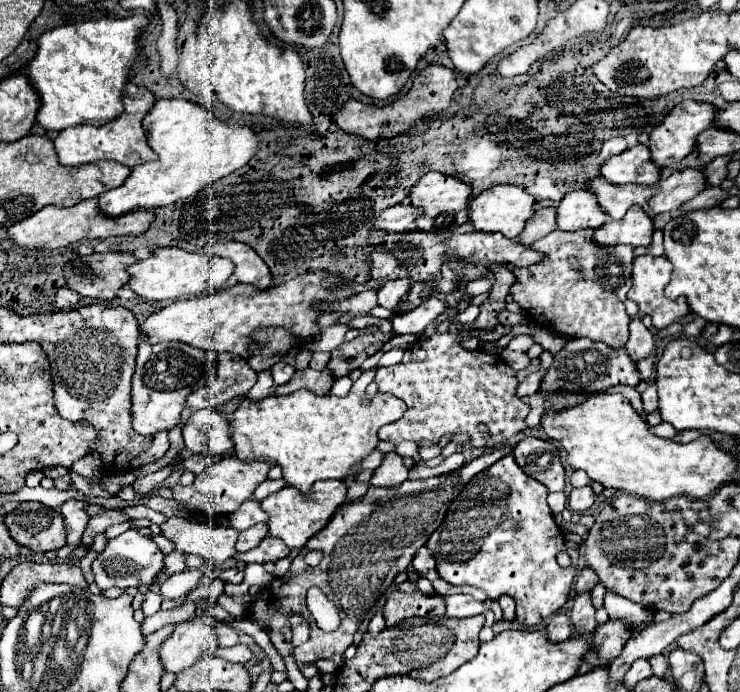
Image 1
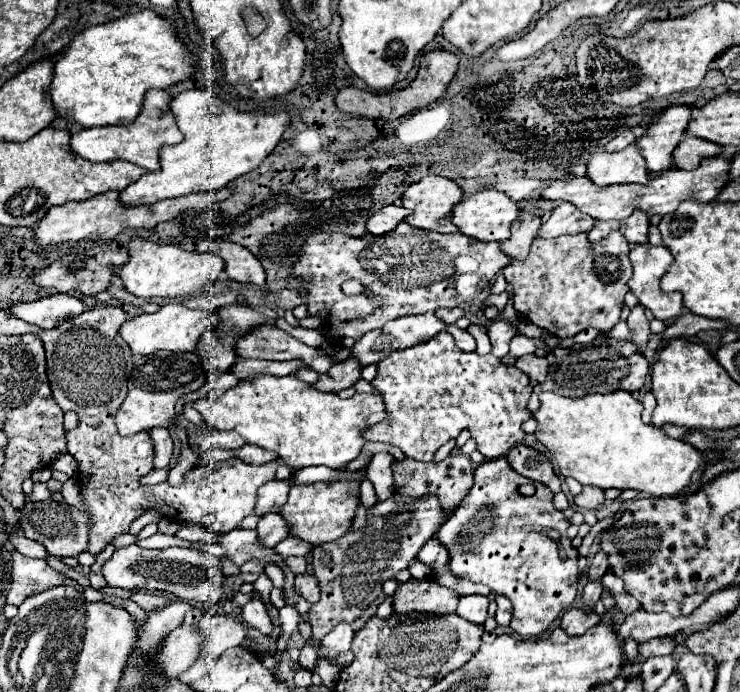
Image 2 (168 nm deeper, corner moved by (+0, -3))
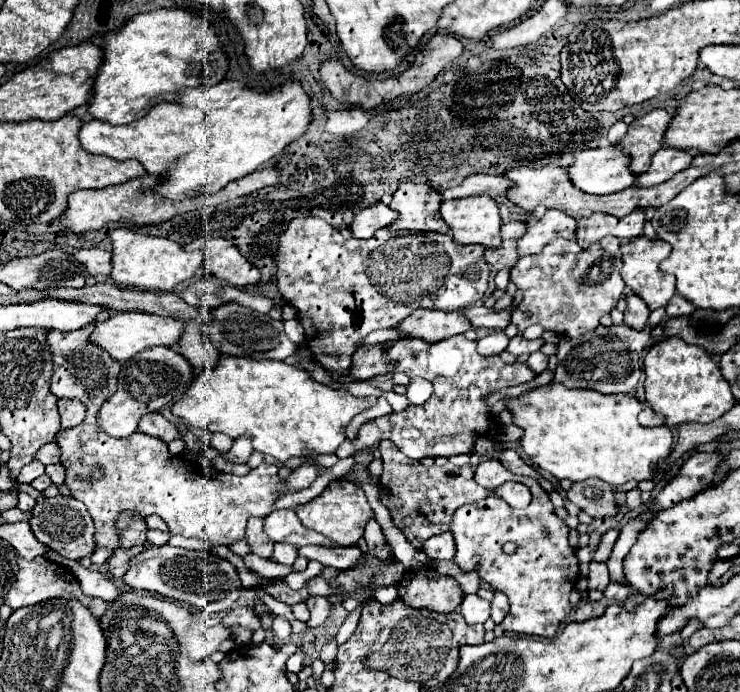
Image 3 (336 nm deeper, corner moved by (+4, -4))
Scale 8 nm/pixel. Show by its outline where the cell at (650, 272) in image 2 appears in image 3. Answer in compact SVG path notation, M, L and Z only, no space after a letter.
M635 237L627 243L621 245L621 253L623 253L623 269L621 269L621 277L625 281L625 285L639 295L647 307L651 311L659 309L659 307L667 307L671 297L675 295L675 277L661 273L659 263L671 253L671 245L667 245L661 239L647 239L647 237Z

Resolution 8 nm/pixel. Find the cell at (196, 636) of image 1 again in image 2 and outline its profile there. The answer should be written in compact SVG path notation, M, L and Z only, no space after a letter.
M205 614L199 628L207 638L201 656L219 658L227 648L235 648L247 638L247 624L233 614Z

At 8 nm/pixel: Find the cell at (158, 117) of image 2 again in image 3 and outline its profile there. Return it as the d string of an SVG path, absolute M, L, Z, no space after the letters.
M179 100L173 103L157 103L151 107L151 111L127 125L113 127L105 121L89 121L81 127L79 131L79 143L85 151L93 155L107 155L111 159L127 161L135 159L139 161L149 175L163 175L167 167L181 155L189 153L191 149L197 147L193 143L193 133L205 123L205 117L199 109L195 107L181 107Z

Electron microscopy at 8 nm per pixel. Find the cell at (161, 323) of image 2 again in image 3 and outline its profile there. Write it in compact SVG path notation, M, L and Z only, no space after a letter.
M129 311L129 313L117 313L105 321L99 321L95 331L91 333L91 341L99 347L103 347L113 359L117 361L127 361L141 353L143 349L151 349L157 345L165 347L175 347L185 331L185 321L175 319L175 317L161 317L153 313L143 313L143 311Z

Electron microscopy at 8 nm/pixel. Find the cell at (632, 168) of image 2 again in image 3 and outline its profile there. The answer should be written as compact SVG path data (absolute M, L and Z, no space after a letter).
M619 145L585 149L575 155L569 167L569 177L575 187L591 195L609 195L627 189L635 183L635 175L629 169L631 157L619 149Z

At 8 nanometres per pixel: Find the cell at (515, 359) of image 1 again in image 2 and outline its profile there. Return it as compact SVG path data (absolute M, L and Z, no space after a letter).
M523 356L517 360L515 364L517 368L521 368L525 374L531 376L531 380L535 382L543 382L547 378L547 368L549 368L549 362L541 356Z

